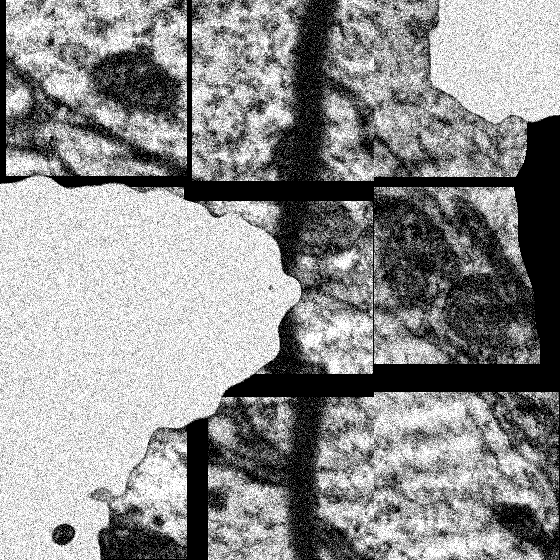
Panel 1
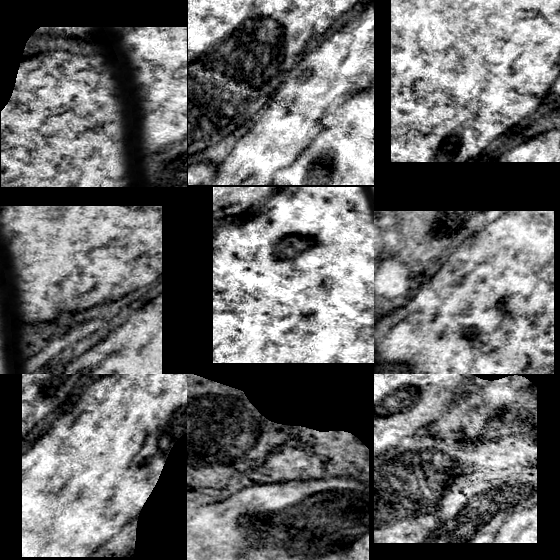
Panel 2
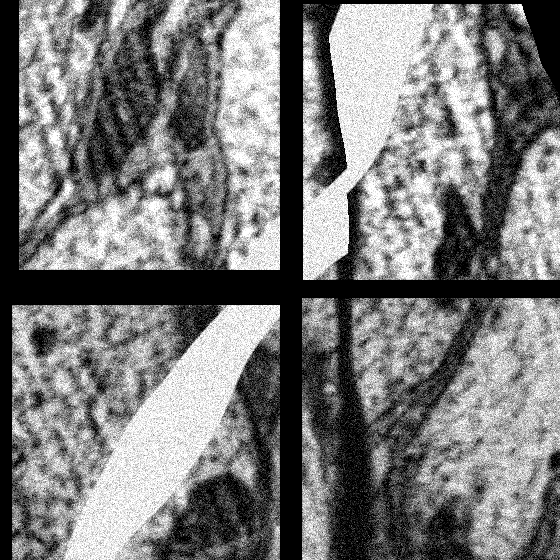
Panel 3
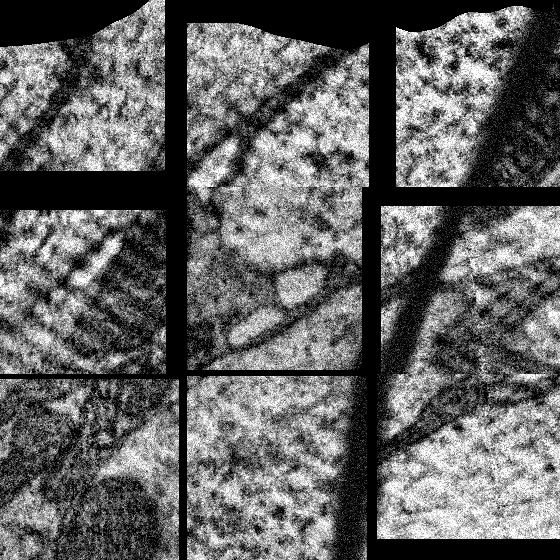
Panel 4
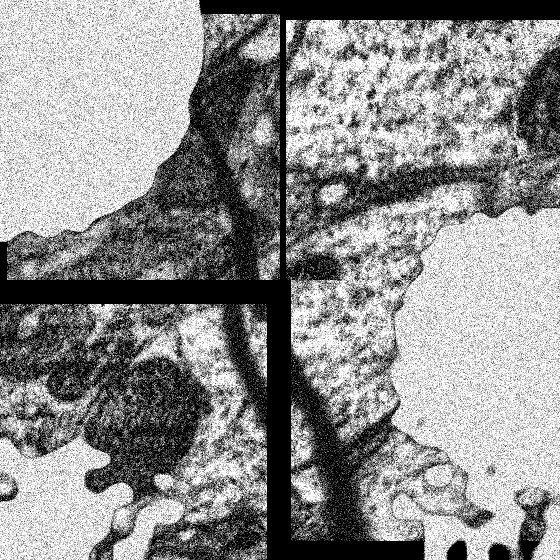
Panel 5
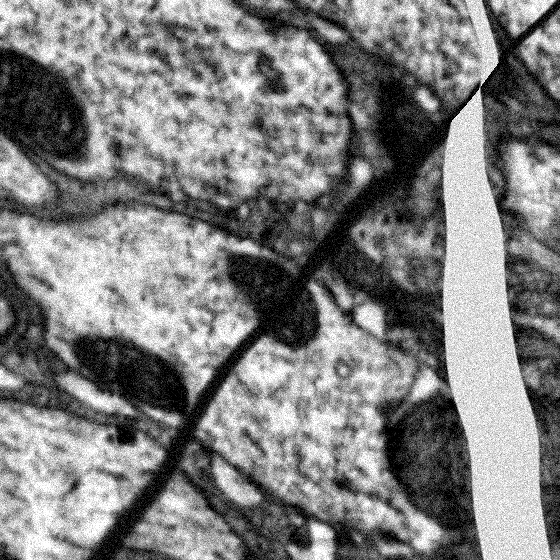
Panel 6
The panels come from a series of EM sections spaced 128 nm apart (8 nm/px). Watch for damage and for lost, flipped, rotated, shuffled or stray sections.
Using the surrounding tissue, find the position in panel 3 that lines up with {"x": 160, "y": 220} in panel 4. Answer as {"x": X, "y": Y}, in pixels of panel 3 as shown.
{"x": 66, "y": 196}

